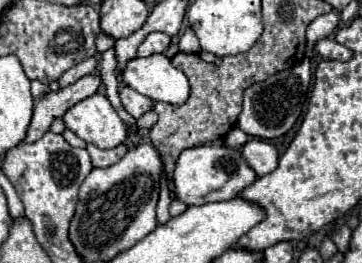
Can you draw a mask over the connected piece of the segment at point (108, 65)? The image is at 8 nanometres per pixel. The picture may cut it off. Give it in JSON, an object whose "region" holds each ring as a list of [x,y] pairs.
{"region":[[[108,50],[108,52],[104,52],[102,56],[100,56],[100,76],[102,76],[102,80],[104,80],[104,86],[106,86],[106,98],[110,100],[110,104],[116,108],[116,112],[120,114],[120,118],[124,120],[124,122],[128,122],[130,126],[134,126],[136,124],[136,120],[132,118],[132,116],[128,116],[126,112],[124,112],[124,108],[120,106],[120,98],[118,98],[118,80],[116,80],[116,74],[114,74],[114,68],[116,68],[116,56],[112,54],[112,50]]]}

